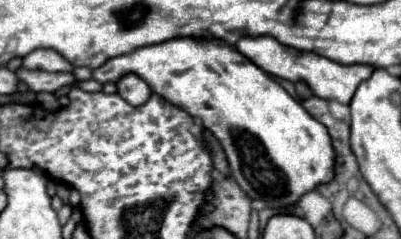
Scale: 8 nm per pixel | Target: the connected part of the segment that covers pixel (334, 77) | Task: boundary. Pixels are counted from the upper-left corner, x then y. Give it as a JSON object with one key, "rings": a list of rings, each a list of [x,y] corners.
{"rings":[[[242,37],[236,45],[236,51],[240,51],[246,59],[250,59],[252,63],[256,63],[262,71],[274,75],[274,77],[282,77],[288,79],[292,83],[304,79],[314,95],[322,97],[322,99],[336,99],[344,105],[350,103],[356,87],[360,85],[360,81],[366,81],[368,75],[372,75],[372,67],[368,65],[340,65],[340,63],[332,63],[330,59],[306,53],[306,51],[296,51],[294,47],[286,47],[280,41],[272,39],[272,37]]]}

